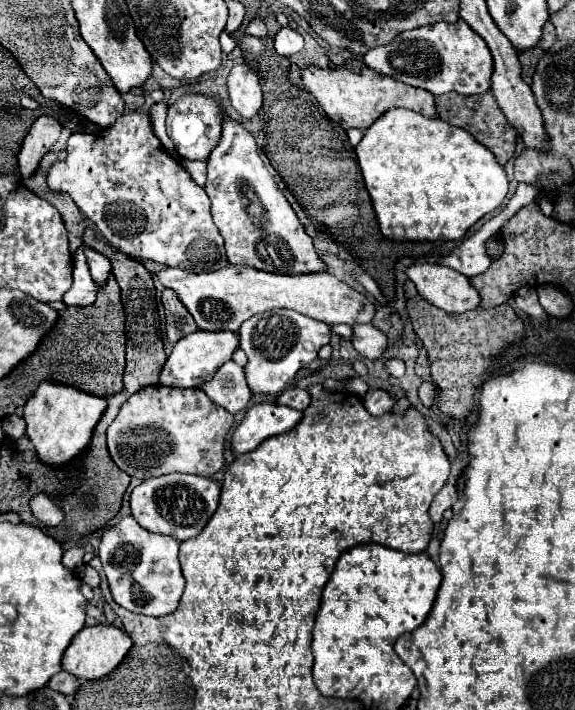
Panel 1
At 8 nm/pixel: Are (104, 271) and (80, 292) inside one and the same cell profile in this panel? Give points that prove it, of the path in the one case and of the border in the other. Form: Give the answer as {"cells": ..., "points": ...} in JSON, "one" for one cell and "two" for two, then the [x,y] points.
{"cells":"two","points":[[86,246],[84,250],[85,257],[87,258],[87,263],[89,264],[89,269],[93,281],[95,281],[99,288]]}

